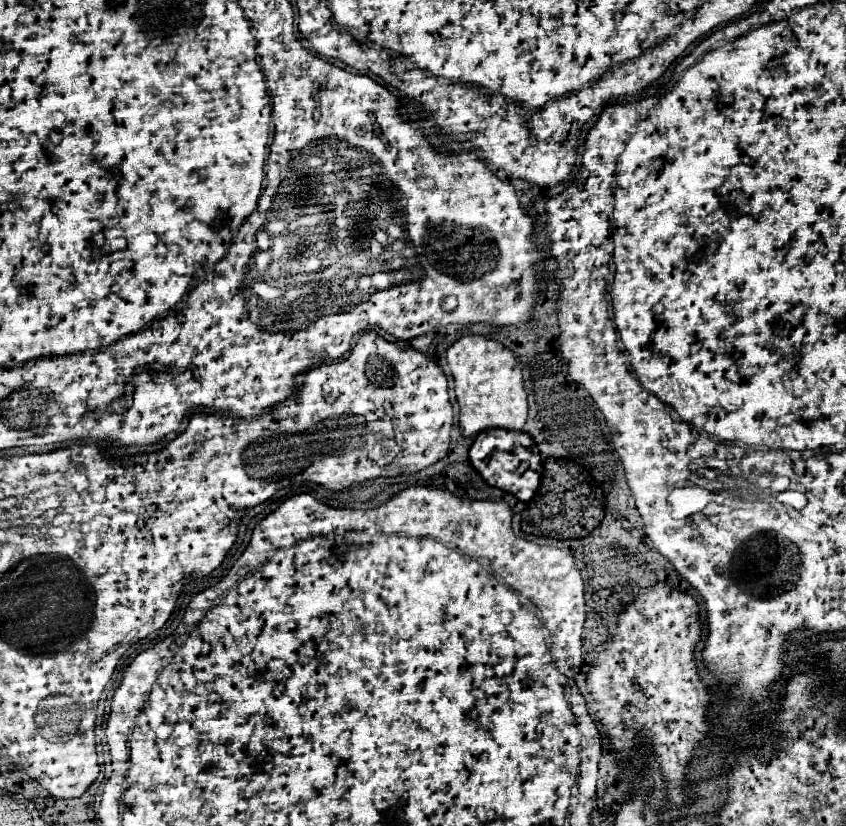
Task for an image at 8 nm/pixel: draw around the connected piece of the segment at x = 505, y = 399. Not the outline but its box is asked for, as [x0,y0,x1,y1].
[448,335,528,437]

